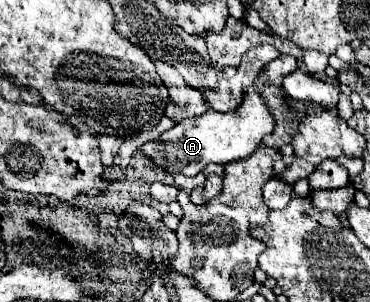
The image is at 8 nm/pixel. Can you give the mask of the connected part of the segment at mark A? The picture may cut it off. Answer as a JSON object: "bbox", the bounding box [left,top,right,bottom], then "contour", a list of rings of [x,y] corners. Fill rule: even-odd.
{"bbox":[142,54,298,176],"contour":[[[280,54],[276,60],[272,60],[266,66],[266,72],[262,72],[260,82],[250,86],[246,90],[246,96],[242,100],[242,106],[236,112],[206,112],[198,118],[188,118],[178,122],[174,128],[166,130],[164,134],[160,134],[156,140],[146,142],[142,146],[142,152],[146,158],[152,160],[154,166],[166,170],[168,174],[184,174],[184,176],[196,176],[206,164],[214,162],[214,164],[226,164],[232,160],[240,160],[244,156],[250,156],[258,146],[260,140],[270,134],[274,130],[274,118],[268,112],[260,92],[262,92],[262,84],[266,80],[270,80],[276,86],[282,86],[282,78],[288,76],[290,72],[294,72],[298,68],[298,60],[288,56],[288,54]]]}

